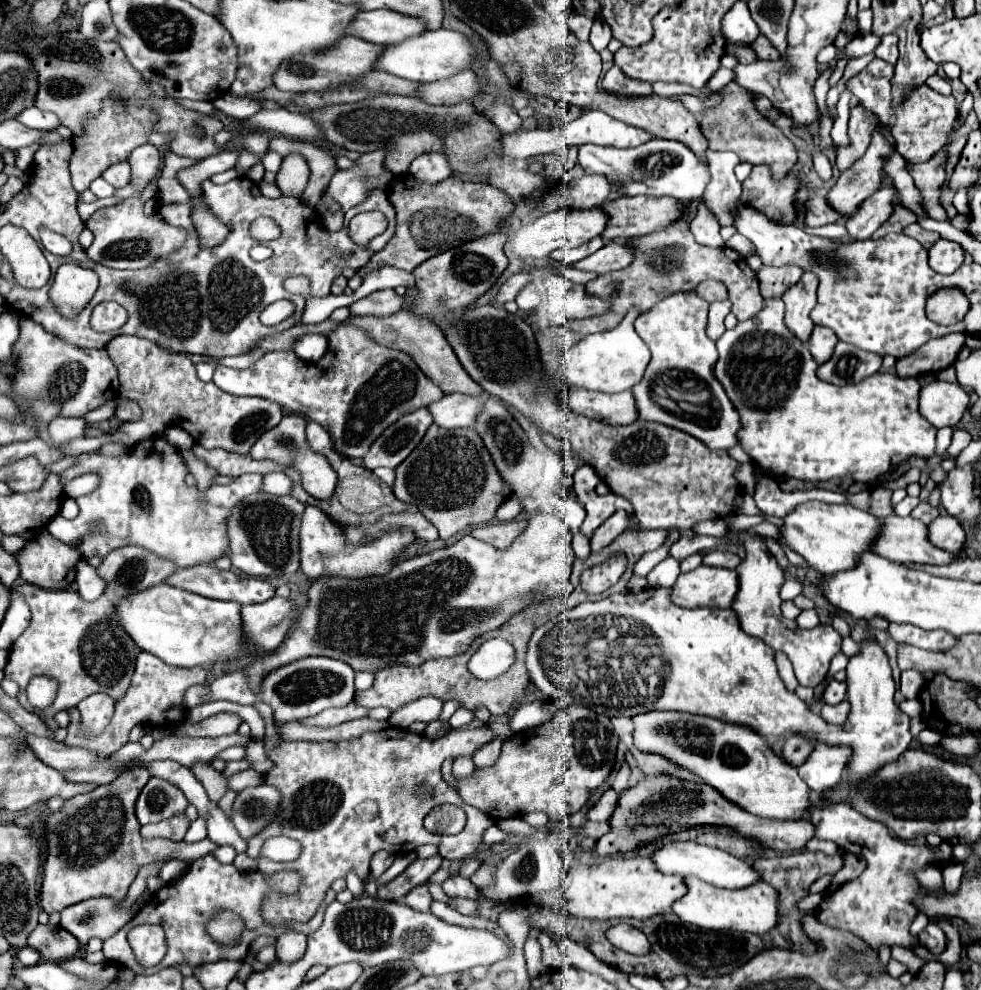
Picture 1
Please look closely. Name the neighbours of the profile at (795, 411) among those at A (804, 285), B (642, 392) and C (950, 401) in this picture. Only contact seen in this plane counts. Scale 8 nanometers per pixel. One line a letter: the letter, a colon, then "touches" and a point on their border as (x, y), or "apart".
A: touches (787, 326)
B: touches (726, 393)
C: touches (921, 414)

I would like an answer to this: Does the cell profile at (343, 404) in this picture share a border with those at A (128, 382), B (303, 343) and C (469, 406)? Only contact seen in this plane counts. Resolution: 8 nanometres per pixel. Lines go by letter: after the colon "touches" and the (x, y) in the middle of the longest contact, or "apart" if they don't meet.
A: touches (249, 396)
B: touches (316, 359)
C: touches (435, 400)

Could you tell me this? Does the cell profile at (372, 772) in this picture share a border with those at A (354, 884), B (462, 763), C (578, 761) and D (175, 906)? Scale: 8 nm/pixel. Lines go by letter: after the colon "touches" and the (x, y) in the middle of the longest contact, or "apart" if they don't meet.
A: touches (356, 874)
B: touches (462, 755)
C: touches (474, 806)
D: touches (278, 894)

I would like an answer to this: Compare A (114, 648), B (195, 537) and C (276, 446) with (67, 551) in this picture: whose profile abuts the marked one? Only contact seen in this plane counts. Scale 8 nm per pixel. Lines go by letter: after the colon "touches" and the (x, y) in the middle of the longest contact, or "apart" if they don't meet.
A: touches (45, 588)
B: touches (65, 541)
C: apart

